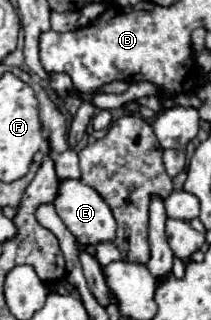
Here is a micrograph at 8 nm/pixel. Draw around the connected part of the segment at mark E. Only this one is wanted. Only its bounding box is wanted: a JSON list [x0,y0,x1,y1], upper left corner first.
[53,179,117,245]

